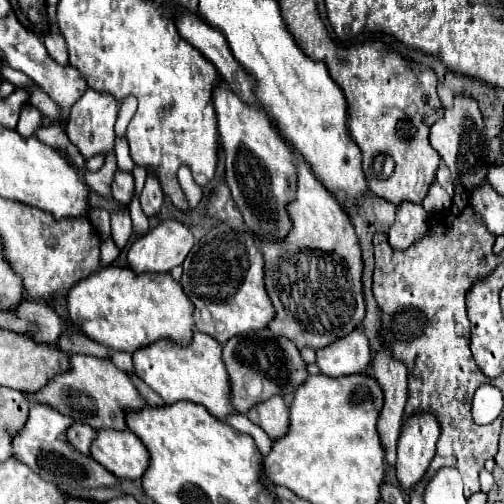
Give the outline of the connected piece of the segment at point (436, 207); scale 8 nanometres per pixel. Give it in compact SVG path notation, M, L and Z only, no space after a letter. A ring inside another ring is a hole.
M432 181L430 191L428 191L428 195L424 197L424 201L422 201L422 207L426 209L428 215L440 213L440 211L444 211L444 209L450 207L450 195L438 185L438 181Z

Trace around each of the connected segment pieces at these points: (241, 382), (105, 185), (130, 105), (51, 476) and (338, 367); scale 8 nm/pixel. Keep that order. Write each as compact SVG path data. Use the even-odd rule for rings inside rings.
M270 329L232 337L224 345L222 357L232 381L232 401L240 413L248 413L256 403L262 403L274 395L294 395L296 389L308 379L306 363L302 361L296 345L286 337L274 335Z
M110 152L105 160L104 167L100 171L82 171L84 181L100 195L110 197L110 183L112 183L112 173L117 169L116 155ZM116 162L116 163L115 163Z
M134 97L122 99L118 113L118 121L116 121L116 133L118 135L124 135L126 133L126 127L130 123L130 119L132 119L132 111L136 111L136 99Z
M32 403L30 405L30 417L26 427L14 437L14 455L22 463L26 463L32 471L48 479L50 483L56 483L64 493L74 495L78 489L96 489L96 487L112 487L118 483L118 479L106 471L100 463L96 463L92 457L82 455L76 451L68 439L66 431L72 427L72 419L56 411L48 403Z
M354 329L350 335L330 343L328 347L316 351L318 367L328 377L342 377L342 375L356 375L362 373L368 363L372 361L368 337Z

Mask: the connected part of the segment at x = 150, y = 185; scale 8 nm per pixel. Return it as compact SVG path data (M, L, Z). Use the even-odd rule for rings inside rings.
M148 173L146 178L146 185L144 185L144 191L142 191L142 209L148 217L154 217L162 205L162 189L160 189L160 183L154 173Z

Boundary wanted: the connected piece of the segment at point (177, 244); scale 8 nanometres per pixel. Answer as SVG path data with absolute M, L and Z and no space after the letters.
M164 221L140 237L128 251L136 273L168 273L184 263L194 247L192 231L180 221Z

